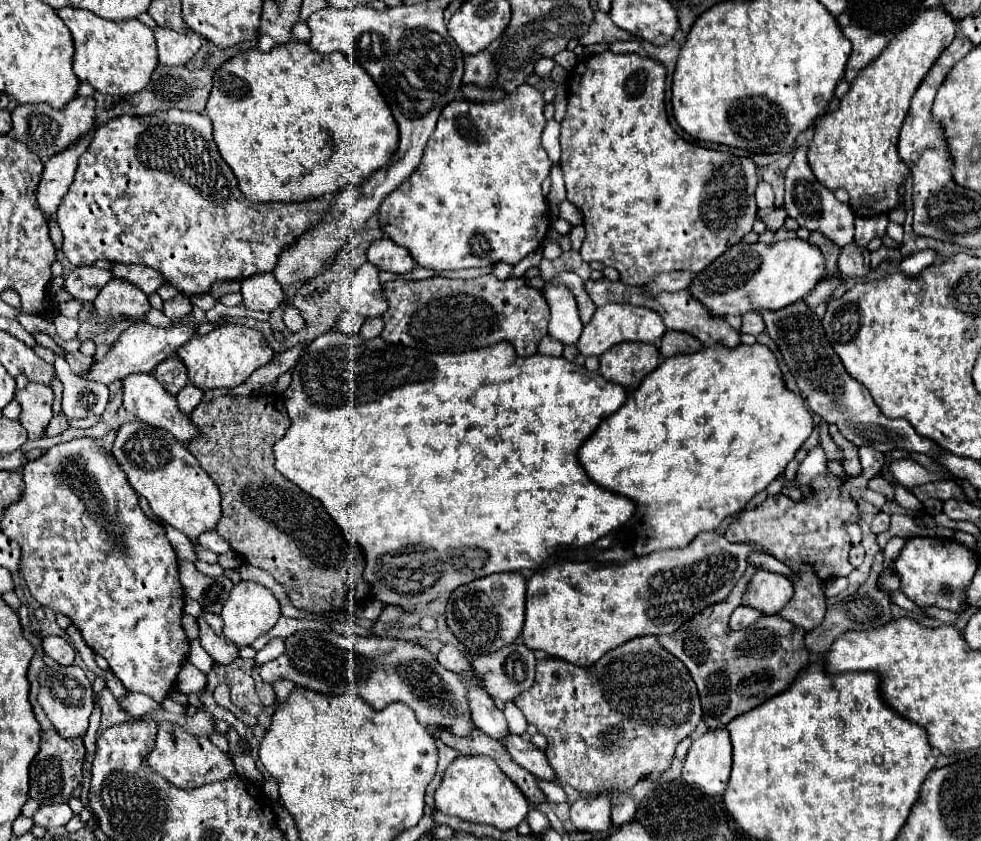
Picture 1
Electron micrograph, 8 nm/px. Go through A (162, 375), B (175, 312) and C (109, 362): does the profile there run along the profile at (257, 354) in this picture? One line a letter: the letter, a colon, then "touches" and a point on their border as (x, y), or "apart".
A: touches (186, 367)
B: apart
C: touches (184, 343)

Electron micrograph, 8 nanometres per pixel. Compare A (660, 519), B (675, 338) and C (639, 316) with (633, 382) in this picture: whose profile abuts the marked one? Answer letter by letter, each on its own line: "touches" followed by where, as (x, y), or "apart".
A: touches (646, 375)
B: touches (659, 351)
C: touches (627, 341)

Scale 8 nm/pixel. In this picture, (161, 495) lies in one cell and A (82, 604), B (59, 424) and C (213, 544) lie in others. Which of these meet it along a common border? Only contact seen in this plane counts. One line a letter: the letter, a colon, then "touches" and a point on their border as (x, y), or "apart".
A: touches (124, 474)
B: apart
C: touches (203, 532)

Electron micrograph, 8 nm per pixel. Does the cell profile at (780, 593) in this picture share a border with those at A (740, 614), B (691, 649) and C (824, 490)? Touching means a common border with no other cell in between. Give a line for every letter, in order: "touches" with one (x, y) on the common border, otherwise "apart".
A: touches (754, 608)
B: touches (747, 584)
C: touches (789, 600)

